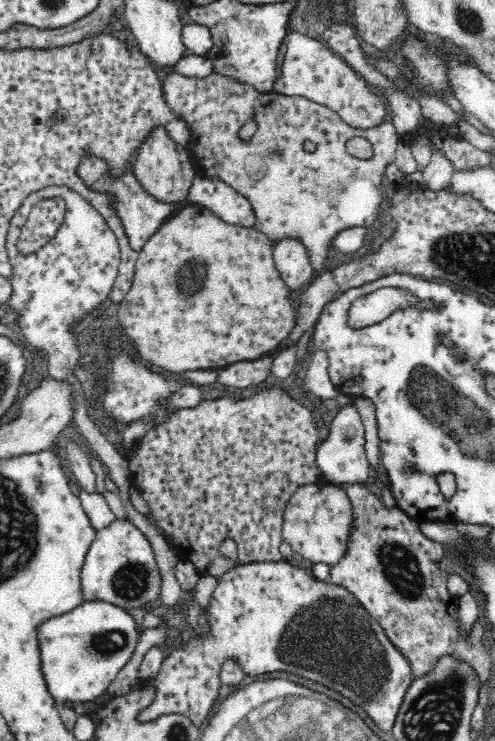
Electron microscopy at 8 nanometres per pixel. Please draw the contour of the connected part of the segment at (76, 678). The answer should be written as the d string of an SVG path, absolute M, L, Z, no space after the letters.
M84 602L78 608L42 621L36 626L36 646L40 650L37 666L40 666L38 670L41 682L44 682L44 690L48 691L49 698L52 698L56 706L69 706L72 702L94 701L96 697L108 692L109 684L112 684L120 669L131 659L138 636L131 614L109 602Z

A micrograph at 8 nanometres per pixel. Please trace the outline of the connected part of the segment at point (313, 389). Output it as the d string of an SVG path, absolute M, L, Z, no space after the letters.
M316 348L311 356L312 360L305 376L304 388L312 395L325 398L336 398L341 390L335 385L330 376L330 359L325 348Z

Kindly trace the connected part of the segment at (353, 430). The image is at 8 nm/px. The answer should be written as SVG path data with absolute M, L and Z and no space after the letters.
M351 393L345 395L350 397L353 403L343 406L333 418L329 435L319 446L319 451L315 455L325 482L339 486L363 486L370 478L371 466L364 453L364 427L354 403L358 396Z

